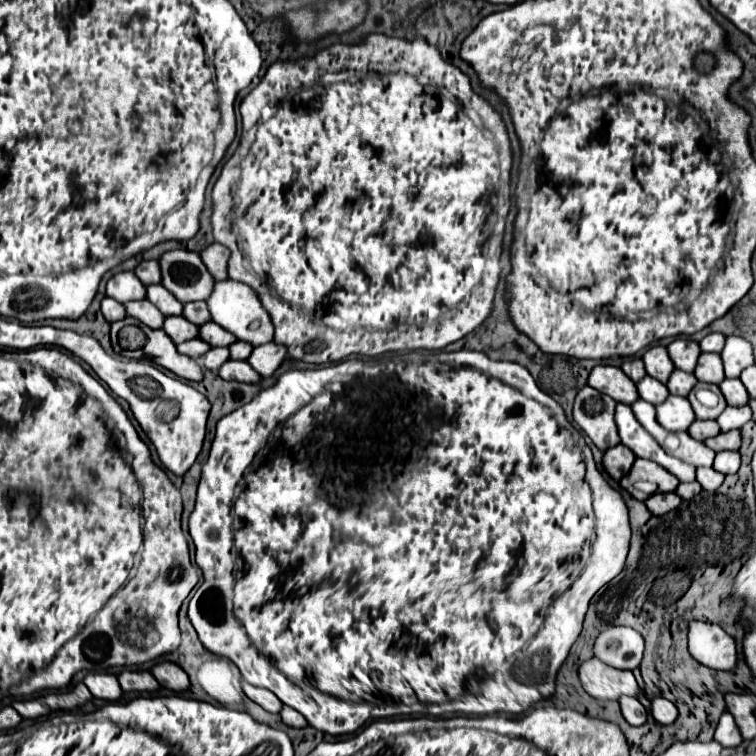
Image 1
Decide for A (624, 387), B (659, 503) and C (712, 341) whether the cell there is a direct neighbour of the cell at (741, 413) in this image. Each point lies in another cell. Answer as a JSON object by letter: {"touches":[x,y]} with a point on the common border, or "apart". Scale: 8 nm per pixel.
{"A":"apart","B":"apart","C":"apart"}

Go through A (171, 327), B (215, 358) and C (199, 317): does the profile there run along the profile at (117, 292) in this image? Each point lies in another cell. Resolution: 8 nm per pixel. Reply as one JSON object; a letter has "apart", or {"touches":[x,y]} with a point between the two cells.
{"A":"apart","B":"apart","C":"apart"}

